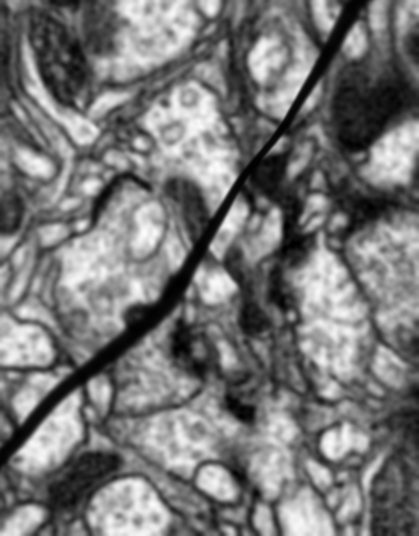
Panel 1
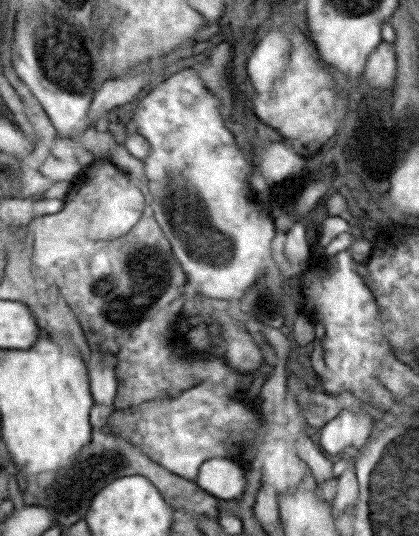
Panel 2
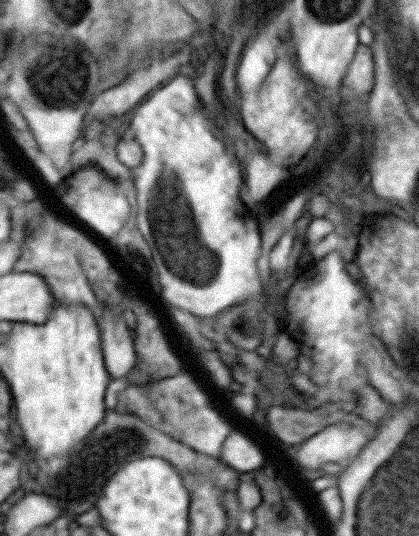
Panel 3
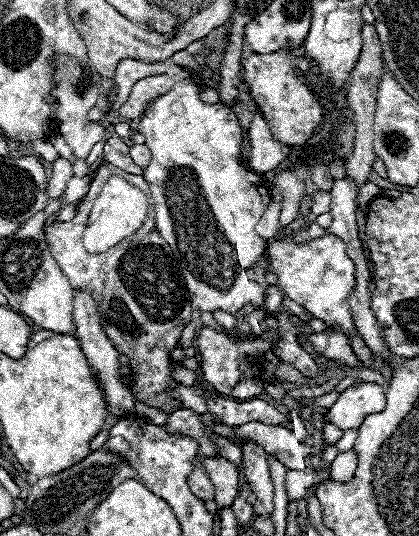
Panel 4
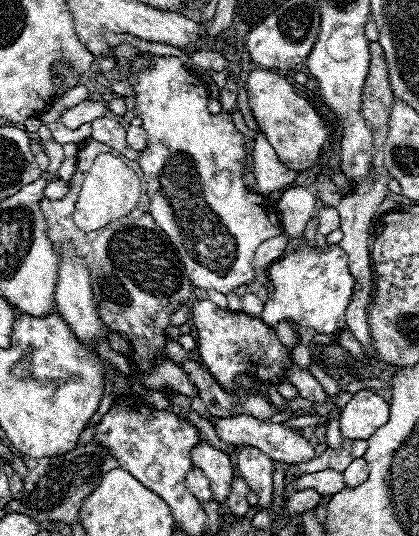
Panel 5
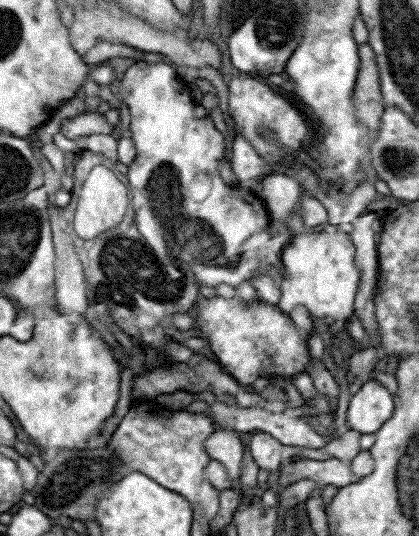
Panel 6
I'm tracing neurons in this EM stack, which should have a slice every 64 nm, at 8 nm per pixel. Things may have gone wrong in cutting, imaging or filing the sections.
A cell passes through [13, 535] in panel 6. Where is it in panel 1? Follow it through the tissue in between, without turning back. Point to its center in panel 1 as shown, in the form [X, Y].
[25, 522]

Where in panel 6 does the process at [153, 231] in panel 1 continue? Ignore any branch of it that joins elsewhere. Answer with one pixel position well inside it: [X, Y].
[103, 202]

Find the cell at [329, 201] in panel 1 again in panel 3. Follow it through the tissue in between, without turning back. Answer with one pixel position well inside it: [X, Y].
[319, 229]

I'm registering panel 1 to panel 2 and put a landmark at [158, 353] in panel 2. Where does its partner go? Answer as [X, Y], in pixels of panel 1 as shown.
[162, 363]

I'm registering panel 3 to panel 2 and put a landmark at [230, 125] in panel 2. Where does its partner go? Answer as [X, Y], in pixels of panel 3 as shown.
[222, 139]

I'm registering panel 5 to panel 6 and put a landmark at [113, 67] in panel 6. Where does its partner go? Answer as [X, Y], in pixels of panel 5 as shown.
[118, 56]

